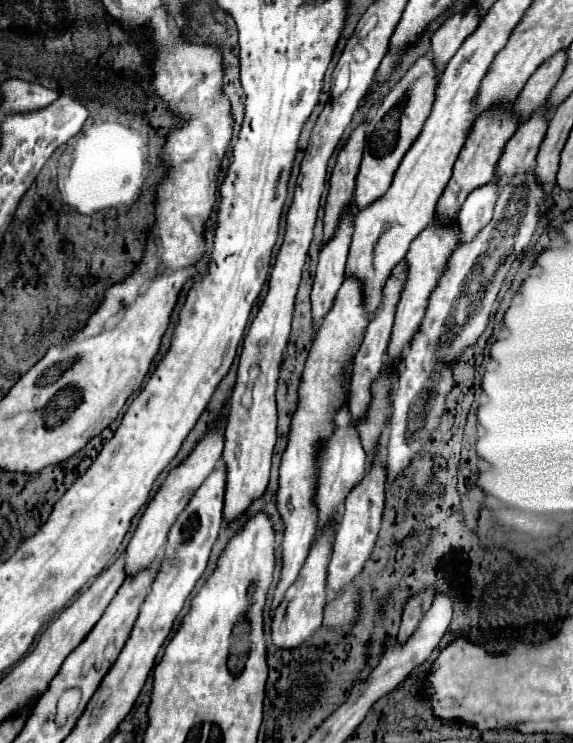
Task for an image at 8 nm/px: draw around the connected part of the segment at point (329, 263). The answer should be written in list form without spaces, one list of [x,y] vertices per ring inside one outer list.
[[[354,213],[346,215],[340,221],[334,239],[326,243],[324,249],[320,251],[320,261],[312,287],[312,319],[316,325],[320,325],[324,315],[332,309],[336,291],[344,281],[344,265],[348,255],[348,243],[352,237],[352,219]]]

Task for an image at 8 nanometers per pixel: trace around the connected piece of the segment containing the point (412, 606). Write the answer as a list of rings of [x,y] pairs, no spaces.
[[[426,589],[424,593],[412,597],[408,601],[408,605],[404,607],[404,615],[402,615],[402,625],[400,625],[400,633],[398,633],[398,643],[404,645],[406,639],[410,639],[410,635],[414,635],[414,631],[418,629],[420,621],[424,619],[428,607],[432,605],[434,599],[434,591]]]

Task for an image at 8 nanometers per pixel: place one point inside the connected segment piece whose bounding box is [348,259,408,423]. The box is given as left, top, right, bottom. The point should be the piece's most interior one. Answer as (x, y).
(371, 356)

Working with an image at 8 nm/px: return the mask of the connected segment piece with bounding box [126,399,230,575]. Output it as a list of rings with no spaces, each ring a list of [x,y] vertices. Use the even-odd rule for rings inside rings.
[[[230,399],[224,403],[222,411],[218,413],[216,417],[216,423],[214,427],[210,427],[202,439],[196,443],[196,447],[190,451],[190,455],[186,459],[182,459],[170,473],[168,477],[164,479],[164,483],[158,487],[156,495],[150,499],[150,503],[146,505],[146,511],[126,547],[126,575],[132,575],[148,565],[152,565],[164,543],[166,543],[166,537],[168,537],[168,531],[172,527],[172,523],[176,521],[176,517],[184,511],[184,507],[188,505],[190,497],[194,495],[194,491],[204,483],[204,479],[216,469],[216,465],[220,463],[222,459],[222,449],[224,449],[224,431],[226,431],[226,419],[228,419],[228,407],[230,407]]]

